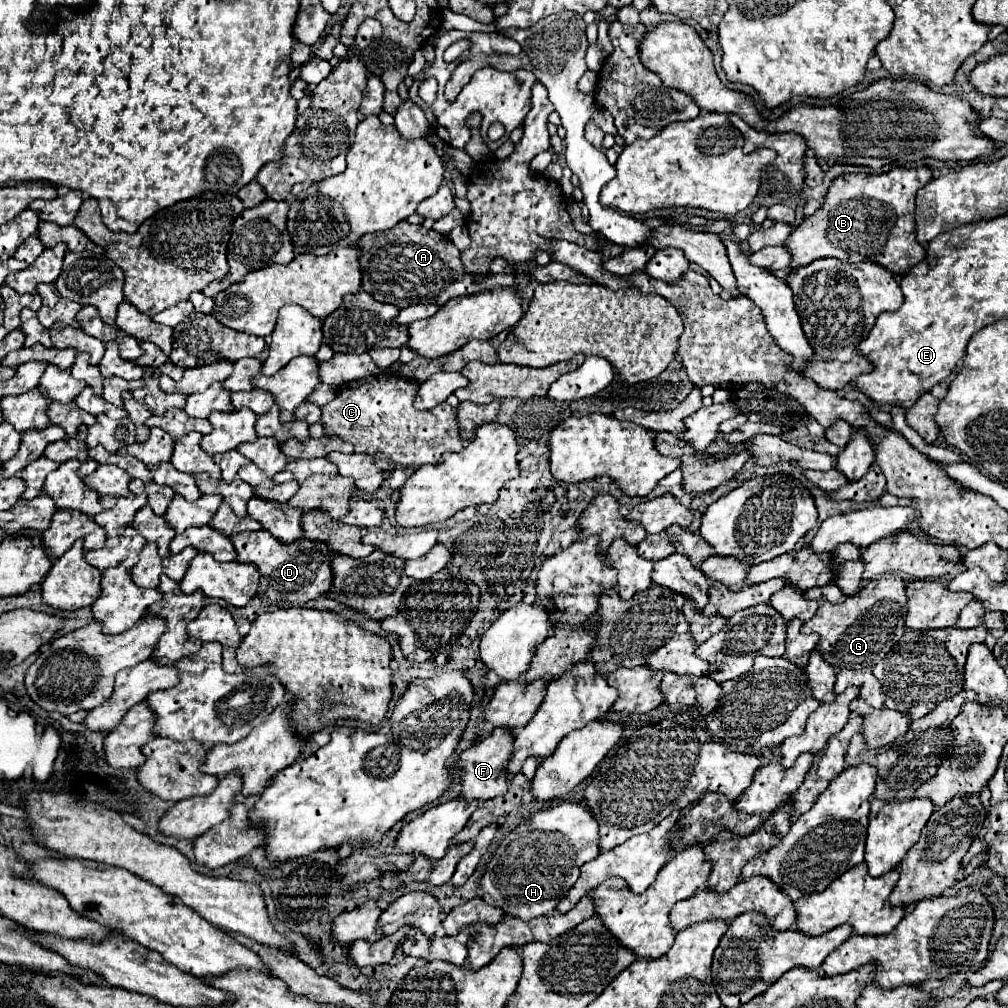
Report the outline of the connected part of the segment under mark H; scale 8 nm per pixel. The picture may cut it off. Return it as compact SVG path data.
M562 802L540 810L506 834L496 848L480 878L482 898L490 906L500 908L506 916L524 922L544 916L556 908L580 878L582 864L594 860L598 854L598 822L582 802Z

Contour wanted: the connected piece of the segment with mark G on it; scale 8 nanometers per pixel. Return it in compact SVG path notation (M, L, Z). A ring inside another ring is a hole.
M884 574L868 582L858 594L848 596L842 604L824 602L814 618L802 624L802 634L818 634L818 650L834 668L872 668L904 636L906 620L906 582L896 574Z

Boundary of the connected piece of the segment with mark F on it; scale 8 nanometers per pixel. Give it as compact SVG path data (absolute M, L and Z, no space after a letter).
M502 728L494 730L492 736L484 738L478 746L472 746L466 752L462 752L456 762L456 768L460 768L460 782L462 782L460 798L486 802L486 800L506 794L506 790L508 790L506 766L508 766L510 756L512 756L512 734Z

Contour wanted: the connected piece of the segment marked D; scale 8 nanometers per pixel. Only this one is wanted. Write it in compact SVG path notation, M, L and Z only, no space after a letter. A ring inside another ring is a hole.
M266 530L236 534L230 540L236 548L238 562L258 566L262 578L256 596L262 600L264 606L280 606L280 608L300 606L308 600L326 594L328 588L332 586L332 568L330 568L332 554L324 542L310 542L306 538L300 538L298 542L282 544L274 540L272 534L268 534ZM264 578L268 582L266 592L264 592Z

